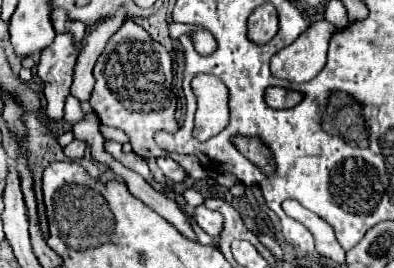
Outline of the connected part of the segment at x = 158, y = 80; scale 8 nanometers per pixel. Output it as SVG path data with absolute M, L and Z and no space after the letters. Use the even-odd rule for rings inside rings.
M125 20L97 58L93 76L97 82L89 104L101 124L123 130L131 140L133 152L141 158L159 158L161 150L153 140L155 130L175 132L179 128L175 120L173 58L169 50L155 42L139 24Z

